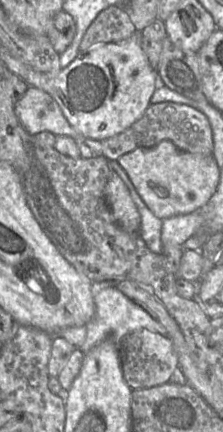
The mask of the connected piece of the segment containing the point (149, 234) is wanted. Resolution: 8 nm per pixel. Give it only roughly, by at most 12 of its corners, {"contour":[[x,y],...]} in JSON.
{"contour":[[108,159],[110,168],[126,185],[141,216],[140,236],[154,253],[163,253],[158,218],[137,193],[117,160]]}

